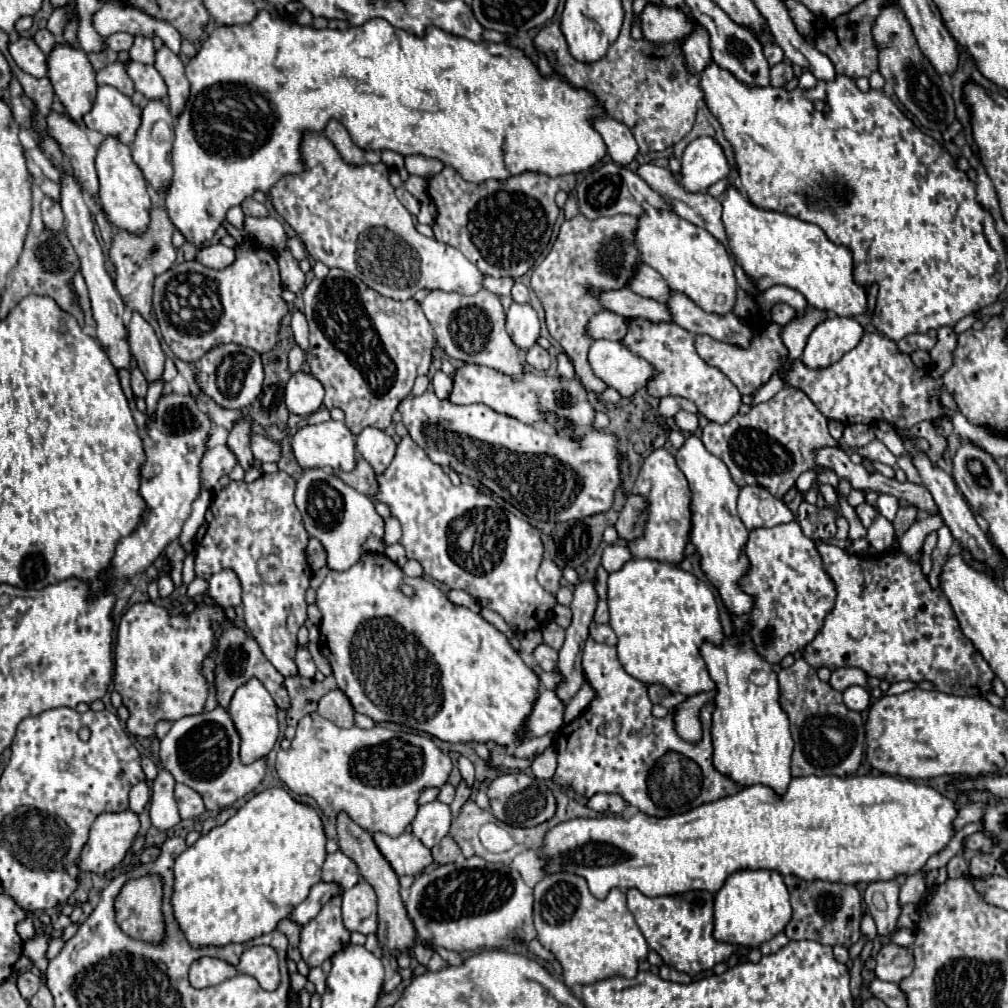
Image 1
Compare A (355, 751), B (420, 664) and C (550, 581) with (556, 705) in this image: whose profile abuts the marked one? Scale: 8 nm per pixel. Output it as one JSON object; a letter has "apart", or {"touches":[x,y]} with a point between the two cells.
{"A":"apart","B":{"touches":[529,714]},"C":"apart"}

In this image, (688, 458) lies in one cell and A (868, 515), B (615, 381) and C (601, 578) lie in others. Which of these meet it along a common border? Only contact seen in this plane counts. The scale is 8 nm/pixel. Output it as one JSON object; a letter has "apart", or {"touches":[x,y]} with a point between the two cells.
{"A":"apart","B":"apart","C":"apart"}

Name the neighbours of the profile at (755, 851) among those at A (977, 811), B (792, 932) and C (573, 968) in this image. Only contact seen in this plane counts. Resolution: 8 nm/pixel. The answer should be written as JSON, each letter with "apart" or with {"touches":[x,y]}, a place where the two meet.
{"A":{"touches":[954,820]},"B":{"touches":[818,879]},"C":{"touches":[587,884]}}

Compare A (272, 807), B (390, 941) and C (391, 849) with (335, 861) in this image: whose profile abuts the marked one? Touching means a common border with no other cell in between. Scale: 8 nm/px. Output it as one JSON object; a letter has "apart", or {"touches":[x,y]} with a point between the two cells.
{"A":{"touches":[321,867]},"B":{"touches":[352,861]},"C":"apart"}

